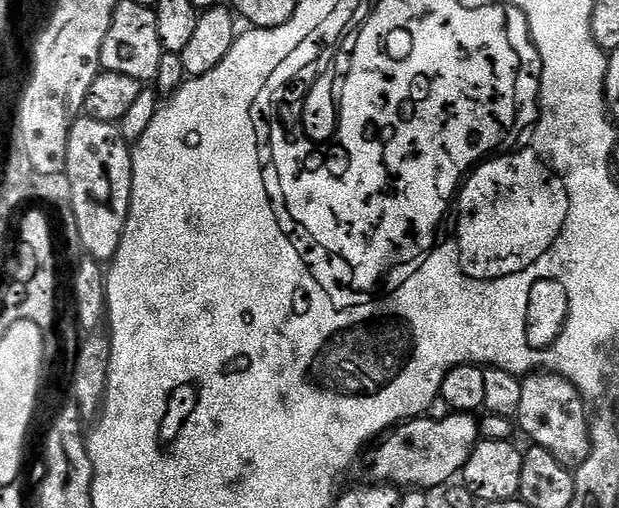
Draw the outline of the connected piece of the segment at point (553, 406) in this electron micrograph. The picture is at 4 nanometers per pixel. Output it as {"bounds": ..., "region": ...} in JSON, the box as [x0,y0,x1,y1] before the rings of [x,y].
{"bounds":[516,372,590,470],"region":[[[531,372],[522,380],[516,424],[520,432],[530,439],[531,445],[548,450],[556,462],[573,470],[579,468],[590,453],[590,420],[586,416],[586,404],[576,386],[572,386],[572,382],[559,372]]]}

